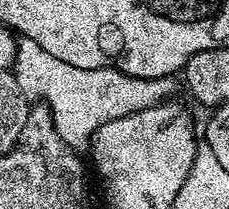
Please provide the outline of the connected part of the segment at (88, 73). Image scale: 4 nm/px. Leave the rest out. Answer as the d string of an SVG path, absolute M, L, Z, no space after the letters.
M22 38L20 42L20 70L17 75L20 88L30 100L41 100L50 109L56 132L60 132L60 140L64 144L75 148L82 148L94 137L101 126L108 124L108 120L120 120L120 116L128 116L132 112L140 112L144 108L153 106L171 99L175 94L176 81L173 77L137 78L128 76L124 72L114 69L113 66L104 68L72 68L72 64L64 64L64 60L56 60L36 40Z

